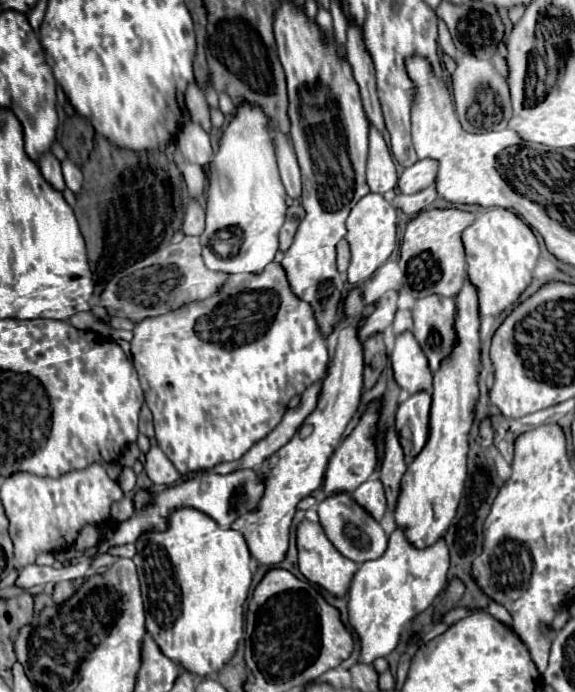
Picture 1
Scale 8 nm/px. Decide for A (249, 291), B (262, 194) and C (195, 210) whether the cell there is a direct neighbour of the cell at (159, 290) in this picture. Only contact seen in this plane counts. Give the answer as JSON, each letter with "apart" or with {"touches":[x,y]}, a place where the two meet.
{"A":{"touches":[184,304]},"B":{"touches":[204,262]},"C":{"touches":[191,235]}}

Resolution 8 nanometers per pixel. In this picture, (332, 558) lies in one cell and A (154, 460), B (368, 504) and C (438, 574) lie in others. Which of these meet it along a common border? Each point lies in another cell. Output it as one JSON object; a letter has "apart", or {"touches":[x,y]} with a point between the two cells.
{"A":"apart","B":"apart","C":{"touches":[351,581]}}

